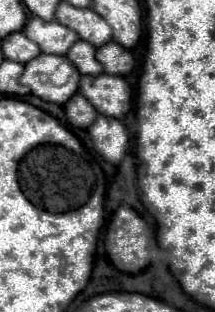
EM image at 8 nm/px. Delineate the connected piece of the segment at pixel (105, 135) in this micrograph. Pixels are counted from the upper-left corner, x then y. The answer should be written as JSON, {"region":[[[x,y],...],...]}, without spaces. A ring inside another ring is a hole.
{"region":[[[99,114],[95,124],[91,124],[87,132],[93,140],[93,148],[107,162],[117,164],[125,156],[129,136],[127,136],[127,128],[117,118]]]}

